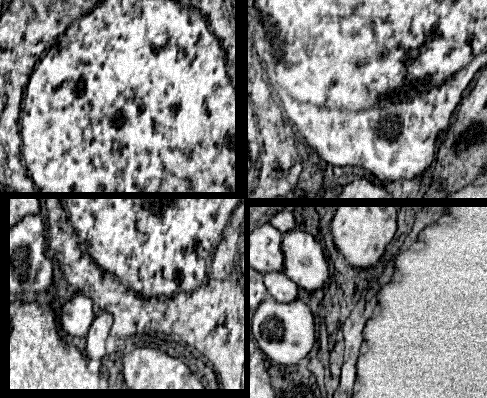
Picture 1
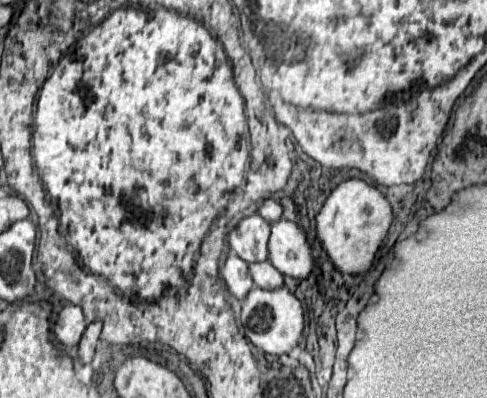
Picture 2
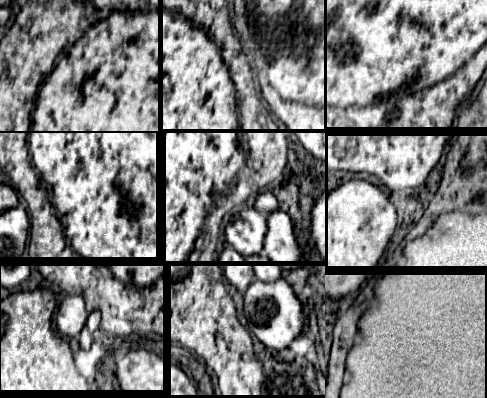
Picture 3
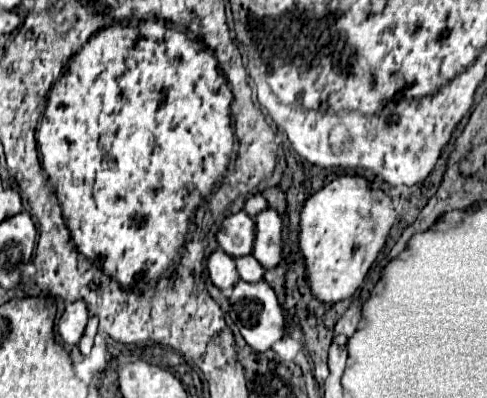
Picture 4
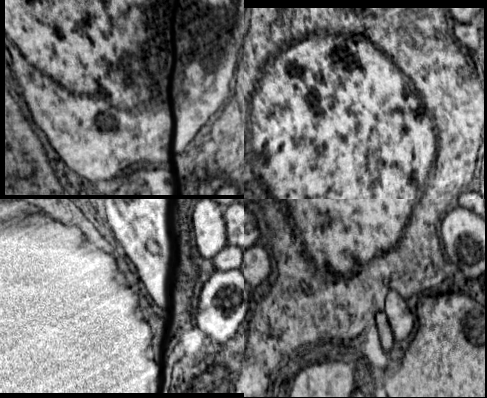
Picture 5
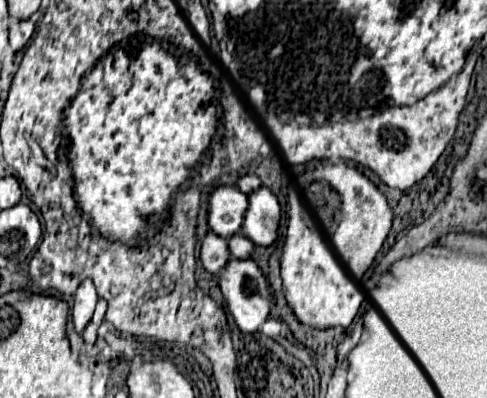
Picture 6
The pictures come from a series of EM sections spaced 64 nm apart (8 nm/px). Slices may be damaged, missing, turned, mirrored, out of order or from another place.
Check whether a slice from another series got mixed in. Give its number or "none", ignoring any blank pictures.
none

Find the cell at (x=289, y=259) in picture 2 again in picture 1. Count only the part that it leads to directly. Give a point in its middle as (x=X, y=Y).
(x=304, y=263)

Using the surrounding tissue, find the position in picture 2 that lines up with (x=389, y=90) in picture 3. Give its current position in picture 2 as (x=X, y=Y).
(x=387, y=97)

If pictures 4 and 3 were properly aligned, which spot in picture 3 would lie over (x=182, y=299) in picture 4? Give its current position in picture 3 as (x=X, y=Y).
(x=190, y=295)

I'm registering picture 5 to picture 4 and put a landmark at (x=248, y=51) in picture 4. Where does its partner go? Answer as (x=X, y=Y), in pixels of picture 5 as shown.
(x=232, y=45)

